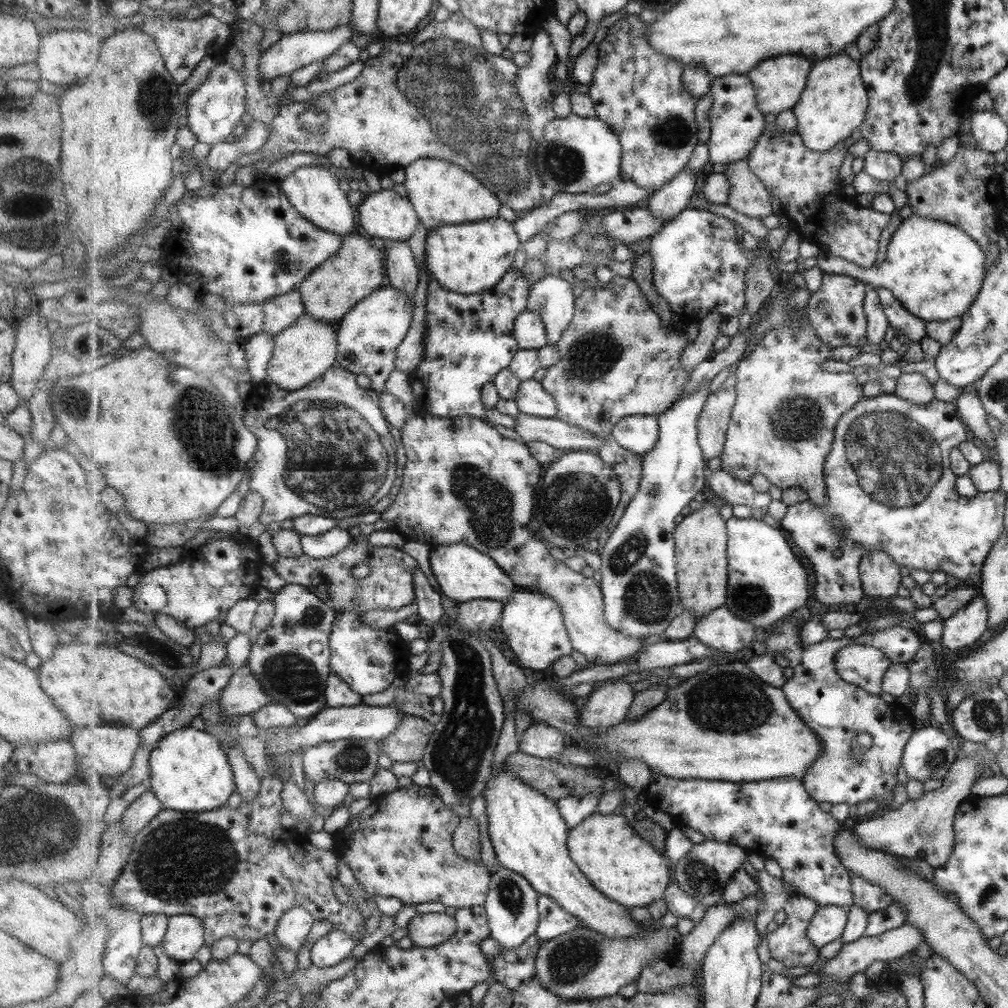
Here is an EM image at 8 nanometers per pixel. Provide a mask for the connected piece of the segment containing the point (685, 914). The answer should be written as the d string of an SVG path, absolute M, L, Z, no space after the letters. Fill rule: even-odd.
M675 880L672 881L664 899L668 902L668 910L676 917L689 918L696 923L701 922L707 914L708 907L687 894Z

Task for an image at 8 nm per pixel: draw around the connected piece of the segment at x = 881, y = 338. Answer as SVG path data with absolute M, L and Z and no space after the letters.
M874 287L867 292L864 309L868 315L868 337L870 342L877 346L883 346L885 342L889 341L891 326L880 300L879 292Z

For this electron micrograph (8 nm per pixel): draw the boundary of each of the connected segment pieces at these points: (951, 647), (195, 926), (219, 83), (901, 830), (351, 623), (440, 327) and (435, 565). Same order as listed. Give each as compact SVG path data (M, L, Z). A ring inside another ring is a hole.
M980 592L976 597L942 621L940 642L949 652L957 652L964 646L973 646L981 634L988 630L987 606Z
M178 914L170 917L170 925L162 945L169 958L183 963L195 960L197 950L206 941L203 919L190 914Z
M220 59L219 64L207 74L206 79L186 98L187 125L198 136L199 142L211 145L225 143L241 116L247 113L246 100L244 73L238 71L232 63Z
M973 754L958 758L943 777L941 787L925 791L917 800L907 799L901 806L889 809L881 817L863 821L853 828L853 834L863 846L904 858L919 858L933 868L941 867L954 846L952 822L956 806L971 795L970 788L976 781L977 763L979 758Z
M339 610L332 630L332 672L337 673L351 689L361 696L377 694L387 690L397 678L405 679L410 674L409 646L393 628L377 630L365 626L356 610Z
M511 269L509 273L499 282L498 286L480 294L460 294L449 291L432 278L427 296L427 330L425 331L425 360L417 366L412 377L414 401L423 408L424 414L438 420L439 418L460 417L469 415L481 420L491 420L495 424L515 428L516 419L508 423L497 420L493 416L489 418L489 408L482 401L482 390L484 386L493 382L495 376L504 368L510 367L514 358L519 353L520 347L514 334L517 317L523 311L527 311L529 294L532 285L525 279L521 270Z
M465 543L436 546L429 562L441 591L459 605L475 599L497 599L506 603L515 592L514 580L488 554Z

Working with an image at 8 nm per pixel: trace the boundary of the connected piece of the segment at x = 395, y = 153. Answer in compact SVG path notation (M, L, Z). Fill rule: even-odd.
M460 11L452 13L449 19L443 22L431 21L425 28L421 30L410 42L399 42L396 38L385 38L382 41L382 51L376 57L370 57L366 60L364 69L361 71L360 77L356 78L353 82L334 88L331 92L319 93L316 90L314 97L311 100L293 103L283 104L279 107L278 113L271 124L271 134L267 144L263 148L260 159L263 160L275 160L282 159L296 152L309 152L316 155L326 155L333 150L333 148L343 148L348 151L351 156L351 160L354 160L355 164L365 170L369 170L375 174L381 172L383 168L391 166L396 168L407 168L409 164L413 164L415 160L419 158L449 158L450 161L457 163L461 166L469 166L467 170L473 170L473 174L481 174L481 178L485 178L482 182L487 185L492 191L501 199L503 206L507 205L513 208L515 211L533 210L546 203L545 188L541 180L541 174L535 166L535 156L537 156L537 150L539 150L540 138L543 138L546 124L555 120L557 114L553 112L553 100L555 95L551 91L550 77L551 68L558 61L557 52L555 52L555 46L551 42L551 36L546 31L539 31L534 37L534 41L530 50L531 60L529 64L524 67L517 66L517 63L505 56L491 54L485 47L482 41L481 29L474 26ZM425 102L425 114L423 110L419 110L419 106ZM310 108L320 108L320 110L326 110L328 114L327 120L324 122L324 131L322 133L309 132L307 127L304 126L302 116L304 112L307 112Z

